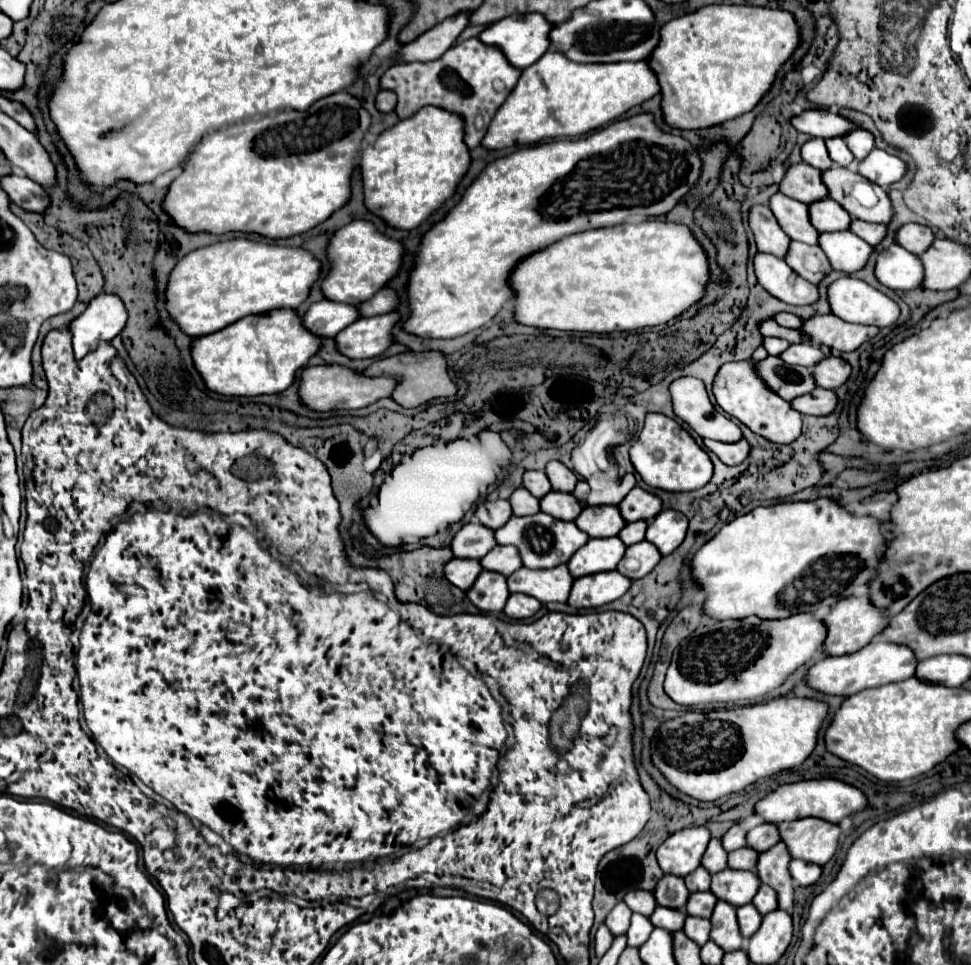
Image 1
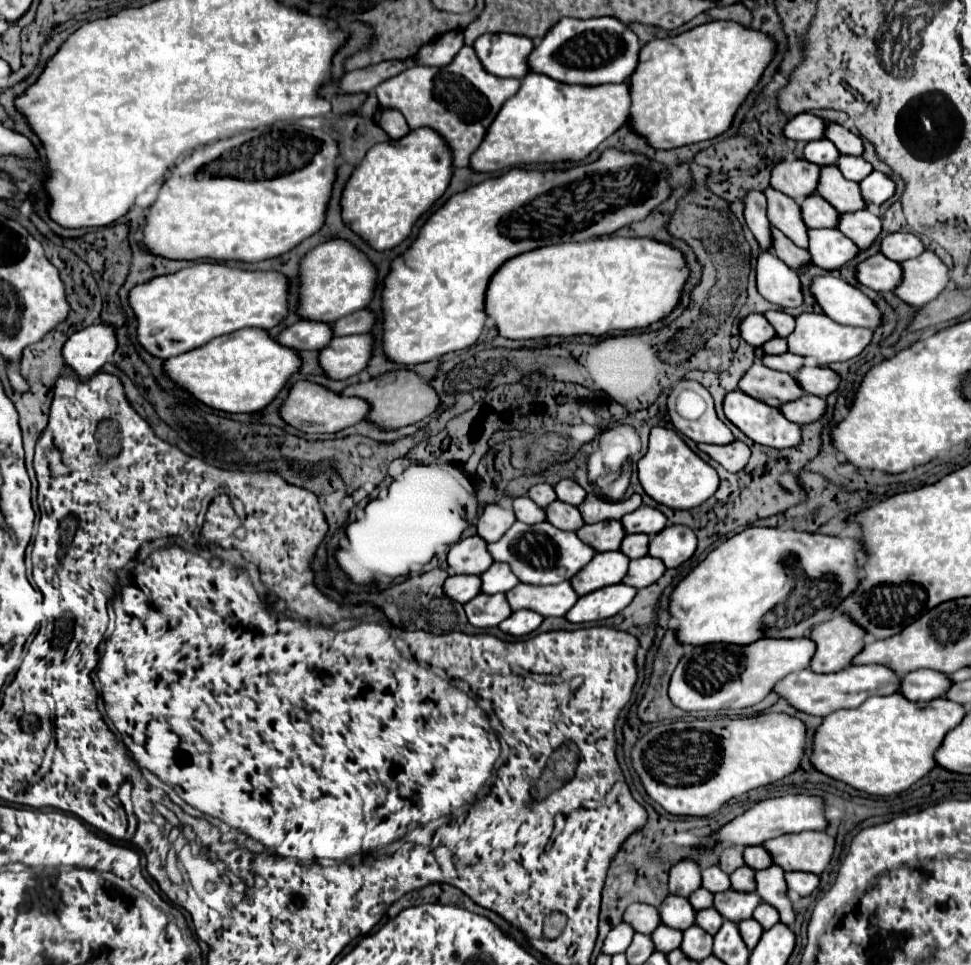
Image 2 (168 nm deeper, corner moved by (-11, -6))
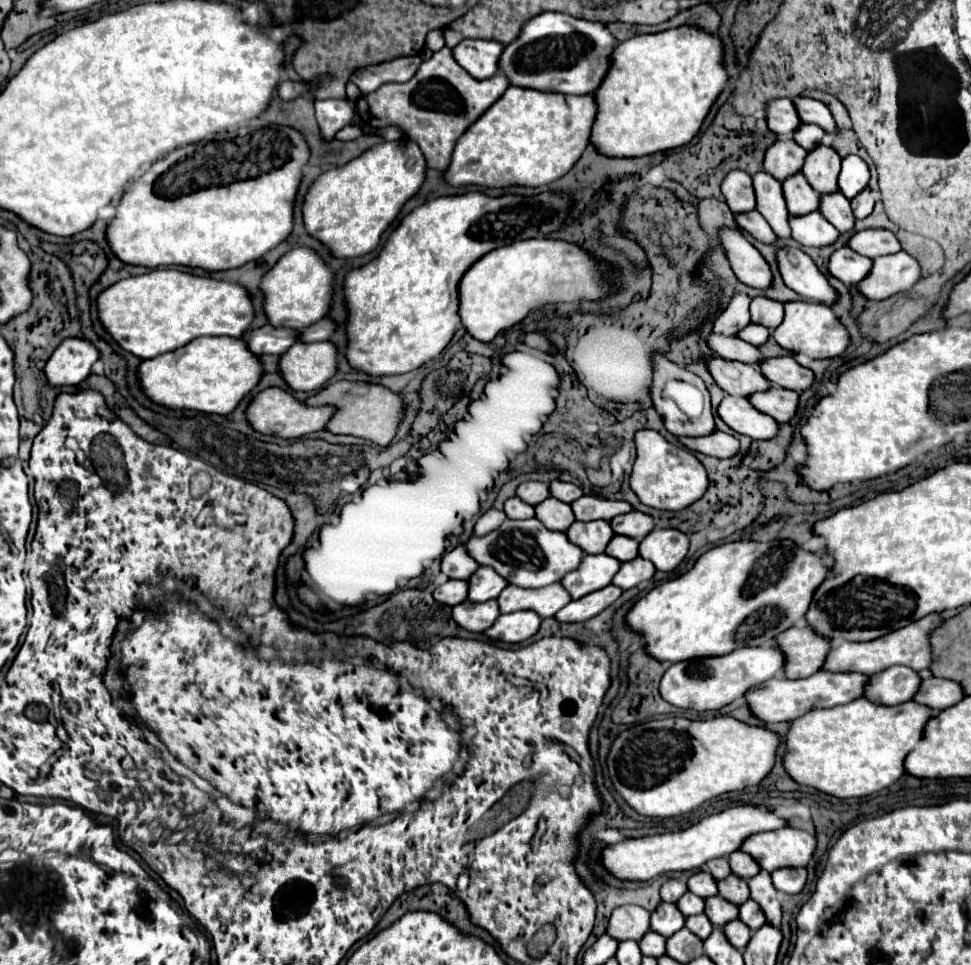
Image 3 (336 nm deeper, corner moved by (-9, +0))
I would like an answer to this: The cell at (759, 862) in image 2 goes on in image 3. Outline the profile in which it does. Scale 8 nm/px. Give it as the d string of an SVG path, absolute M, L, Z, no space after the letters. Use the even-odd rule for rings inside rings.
M740 849L734 851L734 853L728 857L728 861L730 861L732 873L734 873L734 875L740 875L742 879L750 879L750 877L754 877L754 875L760 871L760 865L756 863L756 859L750 857L748 853L740 851Z

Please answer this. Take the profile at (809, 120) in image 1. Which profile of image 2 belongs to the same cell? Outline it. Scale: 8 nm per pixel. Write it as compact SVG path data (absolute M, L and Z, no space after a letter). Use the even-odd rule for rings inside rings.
M798 113L796 117L792 117L786 125L784 125L784 135L792 141L816 141L824 137L824 129L826 129L826 121L810 115L810 113Z

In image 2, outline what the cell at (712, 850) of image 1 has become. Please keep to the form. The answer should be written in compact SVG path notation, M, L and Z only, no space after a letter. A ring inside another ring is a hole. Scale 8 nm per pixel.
M718 865L708 867L702 871L702 887L710 893L722 893L730 887L730 877Z

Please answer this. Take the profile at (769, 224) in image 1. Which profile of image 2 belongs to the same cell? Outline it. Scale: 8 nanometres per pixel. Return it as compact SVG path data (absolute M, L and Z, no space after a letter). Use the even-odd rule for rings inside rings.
M750 191L744 197L744 221L748 229L754 233L760 247L768 251L772 247L772 237L770 237L770 221L766 217L766 197L762 193Z

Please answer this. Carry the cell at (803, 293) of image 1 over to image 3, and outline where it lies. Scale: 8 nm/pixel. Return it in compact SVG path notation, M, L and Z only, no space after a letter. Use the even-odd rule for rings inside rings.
M722 229L720 237L736 277L748 287L756 287L762 291L770 289L774 283L774 275L762 253L736 229Z

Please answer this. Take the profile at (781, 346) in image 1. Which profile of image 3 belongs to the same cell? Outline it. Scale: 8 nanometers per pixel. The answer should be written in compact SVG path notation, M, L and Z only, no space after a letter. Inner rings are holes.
M748 325L744 331L740 331L738 337L744 339L746 343L758 347L758 345L764 345L764 343L768 341L768 337L770 337L770 329L762 327L762 325Z

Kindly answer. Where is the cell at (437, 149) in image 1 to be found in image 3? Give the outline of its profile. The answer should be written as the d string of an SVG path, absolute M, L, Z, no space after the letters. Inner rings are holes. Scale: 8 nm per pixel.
M400 139L374 145L358 159L322 173L312 183L302 205L306 231L328 245L336 257L362 257L380 245L384 231L424 181L426 159L414 141Z

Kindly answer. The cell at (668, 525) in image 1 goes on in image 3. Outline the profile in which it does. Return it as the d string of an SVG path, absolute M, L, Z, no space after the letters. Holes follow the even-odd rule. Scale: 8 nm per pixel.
M654 529L640 541L640 555L656 565L658 571L676 569L690 547L688 535L678 529Z

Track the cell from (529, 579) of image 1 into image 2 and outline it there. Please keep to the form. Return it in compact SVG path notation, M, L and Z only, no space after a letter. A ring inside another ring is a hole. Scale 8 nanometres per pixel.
M568 581L544 587L520 583L510 589L510 593L506 593L506 599L512 611L532 609L542 617L564 617L568 609L578 601L578 595Z

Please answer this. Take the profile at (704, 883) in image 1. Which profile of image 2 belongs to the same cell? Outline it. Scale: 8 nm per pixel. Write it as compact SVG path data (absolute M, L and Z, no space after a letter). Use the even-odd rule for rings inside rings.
M696 889L690 897L688 897L688 901L690 901L690 905L694 907L694 911L702 911L702 909L708 909L708 907L712 907L712 893L710 891L706 891L706 889Z

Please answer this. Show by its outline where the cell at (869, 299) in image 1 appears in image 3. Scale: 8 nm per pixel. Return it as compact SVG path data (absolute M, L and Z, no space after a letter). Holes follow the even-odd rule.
M788 247L778 251L778 267L784 283L804 299L824 305L836 305L840 301L838 291L802 249Z

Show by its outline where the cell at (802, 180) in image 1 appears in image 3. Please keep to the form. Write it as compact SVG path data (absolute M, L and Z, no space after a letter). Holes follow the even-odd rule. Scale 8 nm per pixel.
M776 141L764 159L764 171L770 173L778 181L786 181L788 177L802 171L808 151L798 147L796 141Z

